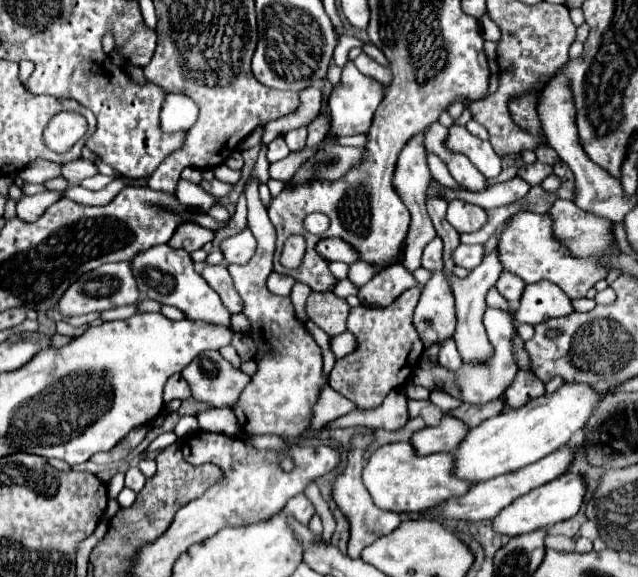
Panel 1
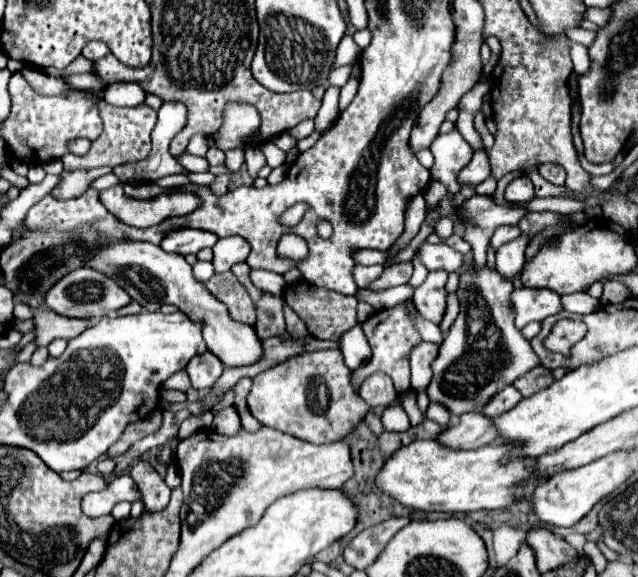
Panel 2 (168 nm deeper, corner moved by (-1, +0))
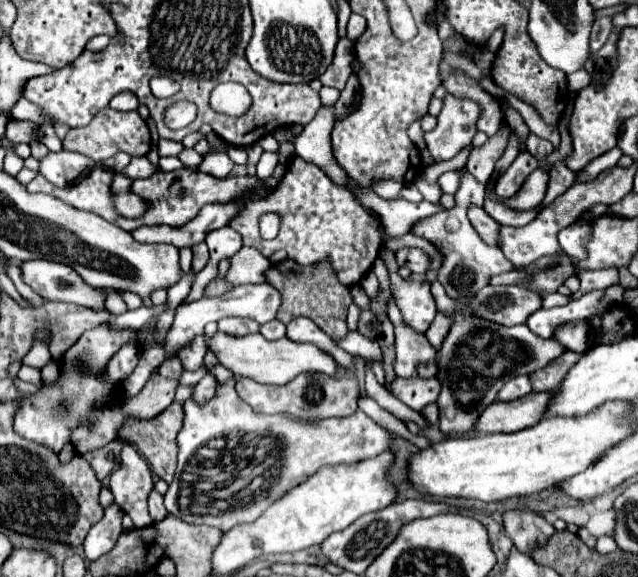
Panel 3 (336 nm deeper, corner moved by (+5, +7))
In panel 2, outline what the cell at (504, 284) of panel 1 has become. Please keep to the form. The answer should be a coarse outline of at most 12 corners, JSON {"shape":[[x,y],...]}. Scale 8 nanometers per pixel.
{"shape":[[528,238],[498,248],[496,270],[514,280],[526,258]]}

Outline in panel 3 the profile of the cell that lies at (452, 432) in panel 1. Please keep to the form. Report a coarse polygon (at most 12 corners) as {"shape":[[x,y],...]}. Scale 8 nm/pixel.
{"shape":[[550,393],[496,401],[474,431],[514,433],[546,415]]}

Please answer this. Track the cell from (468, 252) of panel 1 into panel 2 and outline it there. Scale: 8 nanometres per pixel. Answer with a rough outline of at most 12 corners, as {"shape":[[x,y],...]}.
{"shape":[[448,244],[420,248],[420,260],[428,270],[458,272],[464,254]]}

